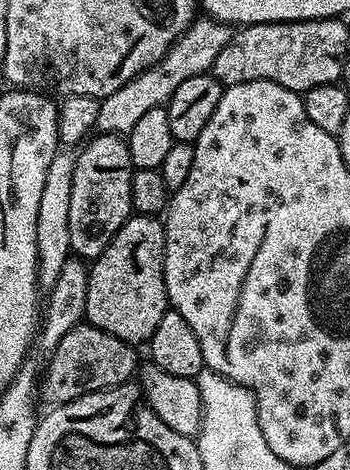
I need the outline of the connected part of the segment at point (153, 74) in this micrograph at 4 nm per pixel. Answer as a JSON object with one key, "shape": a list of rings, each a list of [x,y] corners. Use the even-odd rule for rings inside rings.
{"shape":[[[209,18],[195,19],[190,29],[183,34],[170,49],[148,70],[144,70],[132,82],[120,86],[116,94],[105,97],[101,101],[102,109],[98,115],[97,131],[102,134],[129,134],[132,126],[148,110],[156,110],[169,104],[176,86],[193,76],[205,76],[216,62],[216,54],[224,50],[224,46],[232,38],[232,28],[229,24],[220,24]]]}

